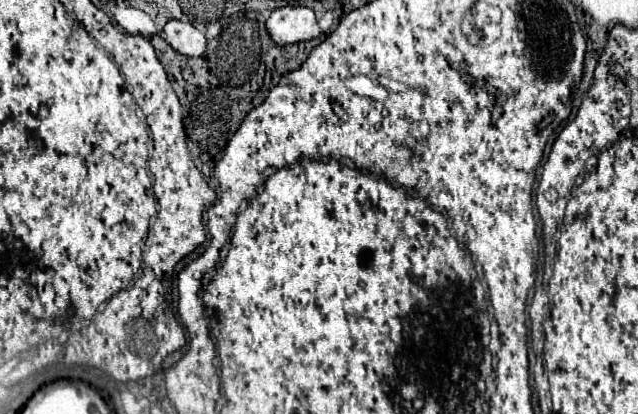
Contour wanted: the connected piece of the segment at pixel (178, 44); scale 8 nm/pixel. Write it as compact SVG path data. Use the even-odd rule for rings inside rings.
M171 19L163 27L163 39L181 55L199 57L205 51L205 35L197 31L191 23Z

